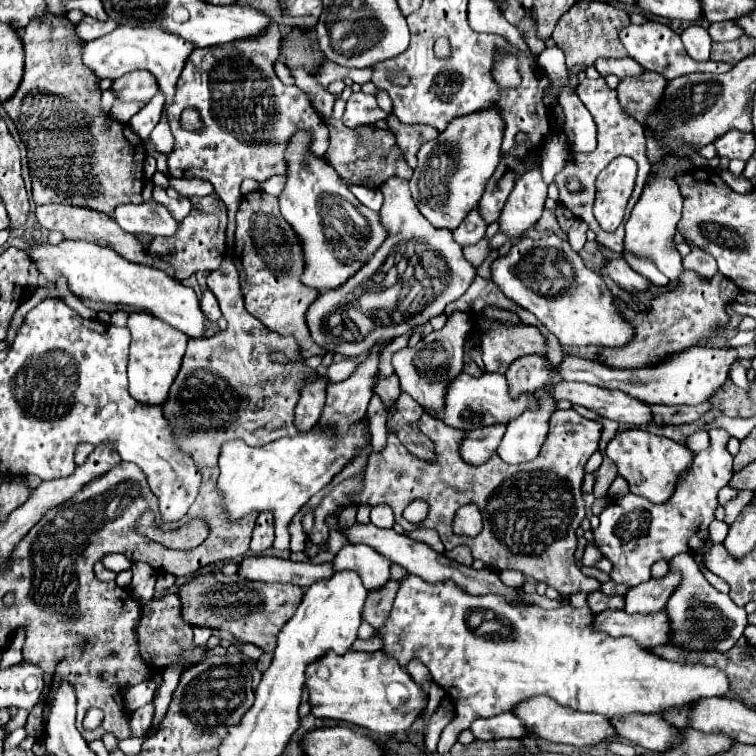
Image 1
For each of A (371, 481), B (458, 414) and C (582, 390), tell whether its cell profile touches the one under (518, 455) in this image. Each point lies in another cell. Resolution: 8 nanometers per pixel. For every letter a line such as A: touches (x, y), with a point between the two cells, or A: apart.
A: touches (539, 449)
B: touches (527, 408)
C: touches (551, 393)

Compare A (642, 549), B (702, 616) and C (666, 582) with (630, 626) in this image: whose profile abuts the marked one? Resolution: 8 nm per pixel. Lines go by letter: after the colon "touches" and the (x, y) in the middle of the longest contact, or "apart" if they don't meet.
A: apart
B: touches (668, 625)
C: touches (641, 613)

